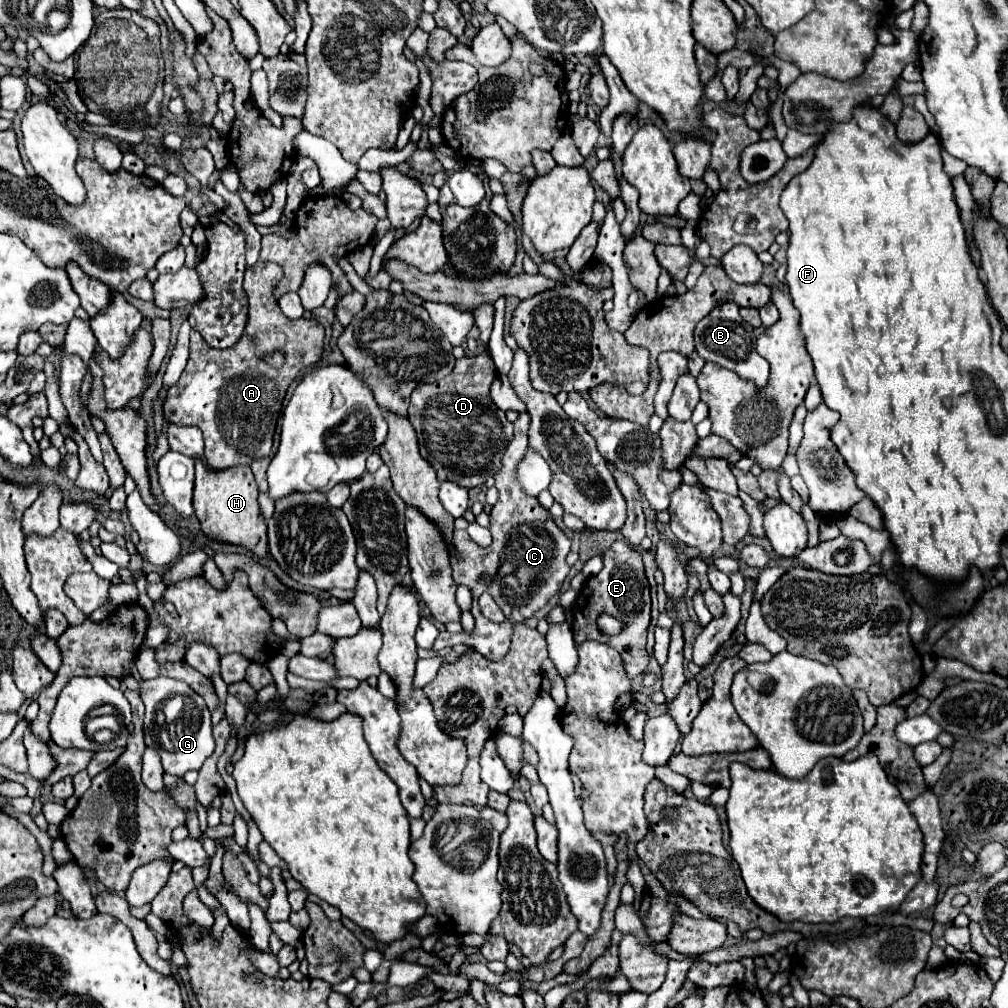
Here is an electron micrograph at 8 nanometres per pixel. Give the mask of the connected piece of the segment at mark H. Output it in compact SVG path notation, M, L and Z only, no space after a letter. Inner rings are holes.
M201 459L195 461L195 491L193 491L193 507L195 515L201 521L201 529L207 537L215 541L225 541L233 545L241 545L253 551L259 557L267 555L267 525L259 513L257 505L257 483L247 465L229 467L229 471L209 469Z

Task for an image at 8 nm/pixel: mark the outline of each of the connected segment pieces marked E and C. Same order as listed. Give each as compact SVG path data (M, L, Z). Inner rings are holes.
M615 541L603 553L603 569L585 581L577 601L573 605L573 613L575 613L573 637L577 643L583 643L587 639L607 643L609 647L613 647L621 653L621 657L625 659L625 671L631 679L645 673L645 669L649 665L649 653L647 653L645 645L647 645L647 627L651 621L651 615L649 615L651 599L649 599L649 583L643 573L643 563L641 563L639 551L635 551L625 541ZM601 613L609 613L609 615L625 621L627 629L617 637L603 635L595 625L595 619Z
M519 413L517 421L513 423L513 439L505 449L503 455L503 467L493 475L495 487L499 491L499 501L493 505L493 511L489 515L489 531L493 535L493 543L489 547L479 547L465 531L453 531L453 557L451 557L451 569L453 579L457 585L465 585L473 593L473 607L471 613L475 617L475 629L473 631L461 631L457 635L451 635L447 631L439 633L435 641L435 651L441 651L445 647L453 647L457 643L467 643L487 659L501 661L509 649L509 639L513 633L513 623L527 621L533 617L535 611L539 611L559 589L569 573L569 565L565 561L571 541L565 537L565 533L553 523L549 511L545 511L535 497L529 497L523 493L523 489L515 481L515 465L523 457L527 449L527 429L529 429L529 413ZM487 573L491 577L491 585L483 587L479 585L479 575ZM493 591L493 597L501 597L501 609L505 613L505 623L497 625L485 619L479 611L477 599L481 593Z

